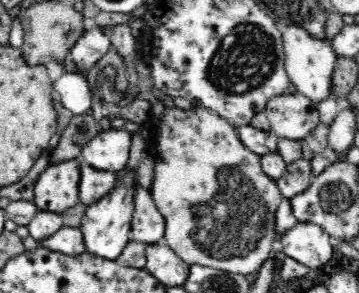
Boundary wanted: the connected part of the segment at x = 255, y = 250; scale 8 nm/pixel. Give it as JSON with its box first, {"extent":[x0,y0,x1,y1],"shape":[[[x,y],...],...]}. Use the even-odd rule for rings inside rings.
{"extent":[150,107,283,275],"shape":[[[166,107],[166,113],[154,121],[156,133],[150,147],[154,177],[150,193],[166,221],[168,246],[187,265],[204,265],[242,275],[256,273],[272,256],[276,213],[283,199],[277,182],[264,173],[261,157],[240,141],[236,127],[204,107]]]}

